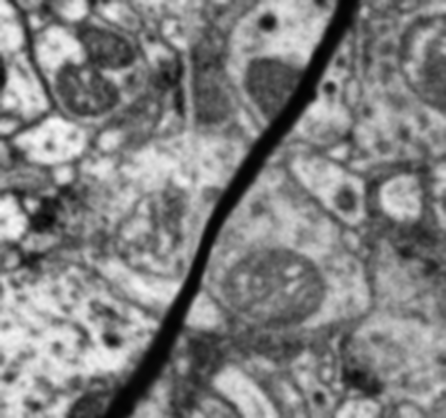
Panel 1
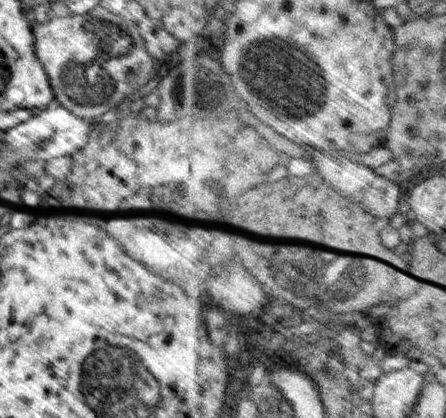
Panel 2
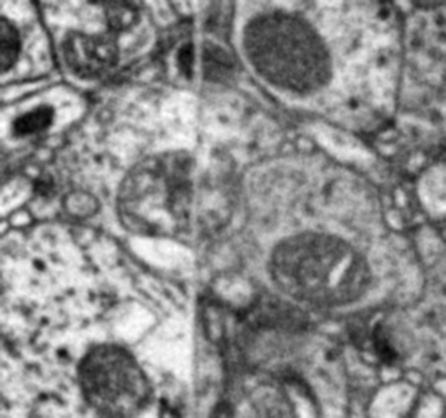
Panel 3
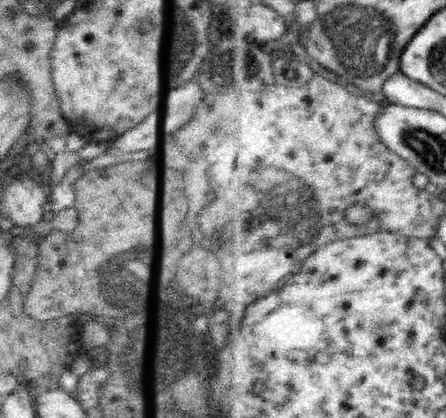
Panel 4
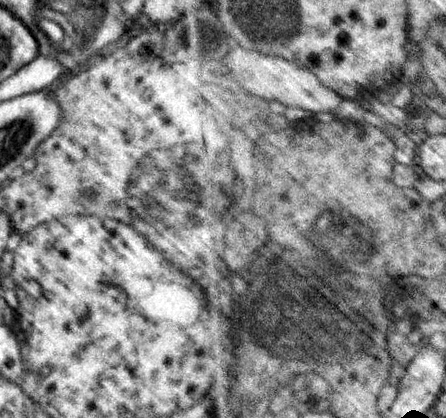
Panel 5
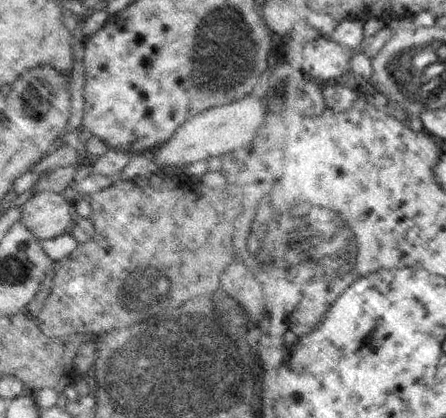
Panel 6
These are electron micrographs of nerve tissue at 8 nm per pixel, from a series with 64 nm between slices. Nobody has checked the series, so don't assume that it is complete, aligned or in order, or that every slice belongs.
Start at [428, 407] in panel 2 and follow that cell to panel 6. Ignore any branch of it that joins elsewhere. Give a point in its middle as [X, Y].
[19, 413]

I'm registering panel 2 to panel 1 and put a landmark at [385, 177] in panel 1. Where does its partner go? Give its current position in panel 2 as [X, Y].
[419, 179]

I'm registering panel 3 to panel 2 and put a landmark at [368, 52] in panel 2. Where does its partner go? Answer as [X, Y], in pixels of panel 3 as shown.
[376, 33]

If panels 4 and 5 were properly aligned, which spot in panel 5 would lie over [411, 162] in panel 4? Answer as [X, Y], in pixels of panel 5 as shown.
[35, 147]

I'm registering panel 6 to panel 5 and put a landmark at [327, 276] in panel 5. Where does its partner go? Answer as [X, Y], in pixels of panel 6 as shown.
[160, 332]

